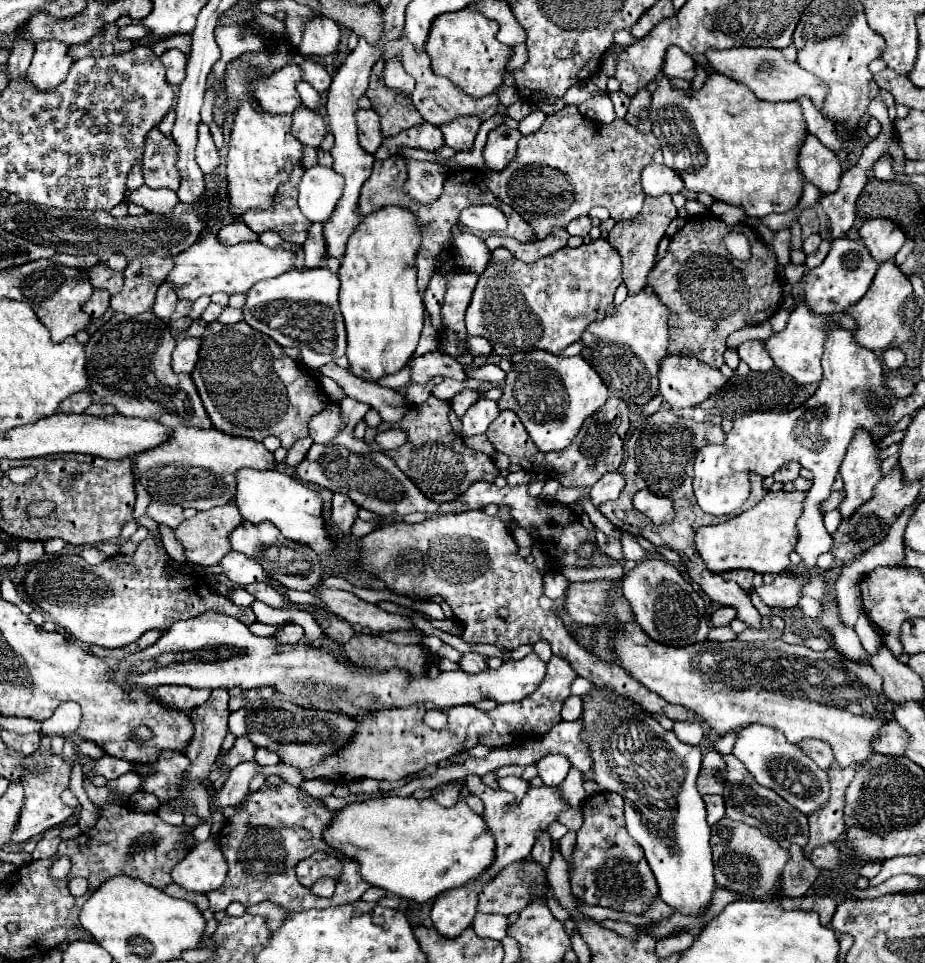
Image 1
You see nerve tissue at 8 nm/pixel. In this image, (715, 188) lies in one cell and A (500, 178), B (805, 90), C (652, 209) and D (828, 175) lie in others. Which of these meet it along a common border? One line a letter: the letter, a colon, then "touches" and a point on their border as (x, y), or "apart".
A: touches (656, 138)
B: touches (751, 90)
C: apart
D: touches (796, 158)

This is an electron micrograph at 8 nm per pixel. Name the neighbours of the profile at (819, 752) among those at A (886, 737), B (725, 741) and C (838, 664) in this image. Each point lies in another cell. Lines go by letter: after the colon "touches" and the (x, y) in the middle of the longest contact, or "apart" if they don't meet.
A: apart
B: apart
C: touches (823, 742)

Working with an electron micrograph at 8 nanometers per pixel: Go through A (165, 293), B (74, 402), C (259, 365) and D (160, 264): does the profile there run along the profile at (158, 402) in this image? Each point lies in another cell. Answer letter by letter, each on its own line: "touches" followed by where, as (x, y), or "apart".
A: touches (159, 317)
B: touches (89, 396)
C: touches (201, 400)
D: touches (134, 314)

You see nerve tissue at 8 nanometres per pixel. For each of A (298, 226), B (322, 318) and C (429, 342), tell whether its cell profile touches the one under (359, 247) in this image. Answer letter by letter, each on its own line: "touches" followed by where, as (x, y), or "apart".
A: apart
B: touches (341, 312)
C: touches (421, 333)

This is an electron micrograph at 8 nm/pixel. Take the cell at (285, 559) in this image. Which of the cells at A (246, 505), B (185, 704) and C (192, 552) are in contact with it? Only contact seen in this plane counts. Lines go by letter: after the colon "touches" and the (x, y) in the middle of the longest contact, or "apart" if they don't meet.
A: touches (285, 536)
B: apart
C: touches (230, 532)

